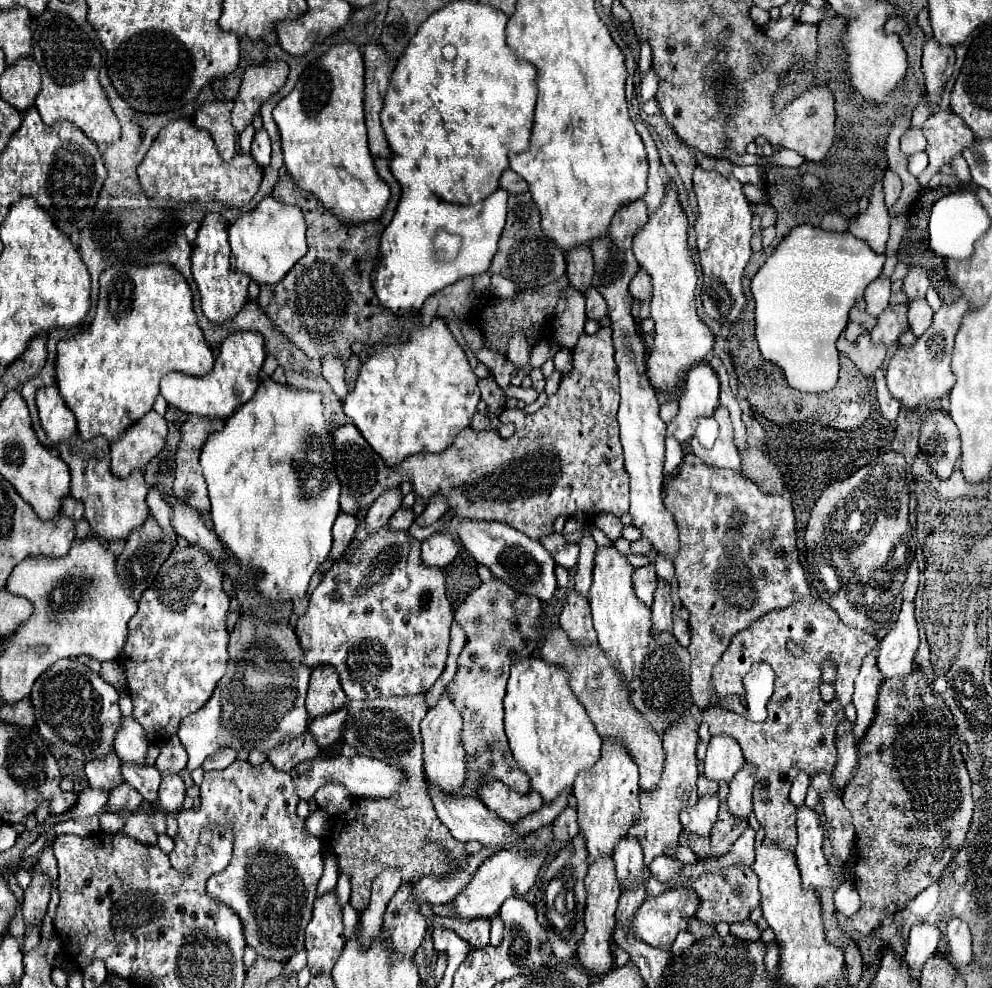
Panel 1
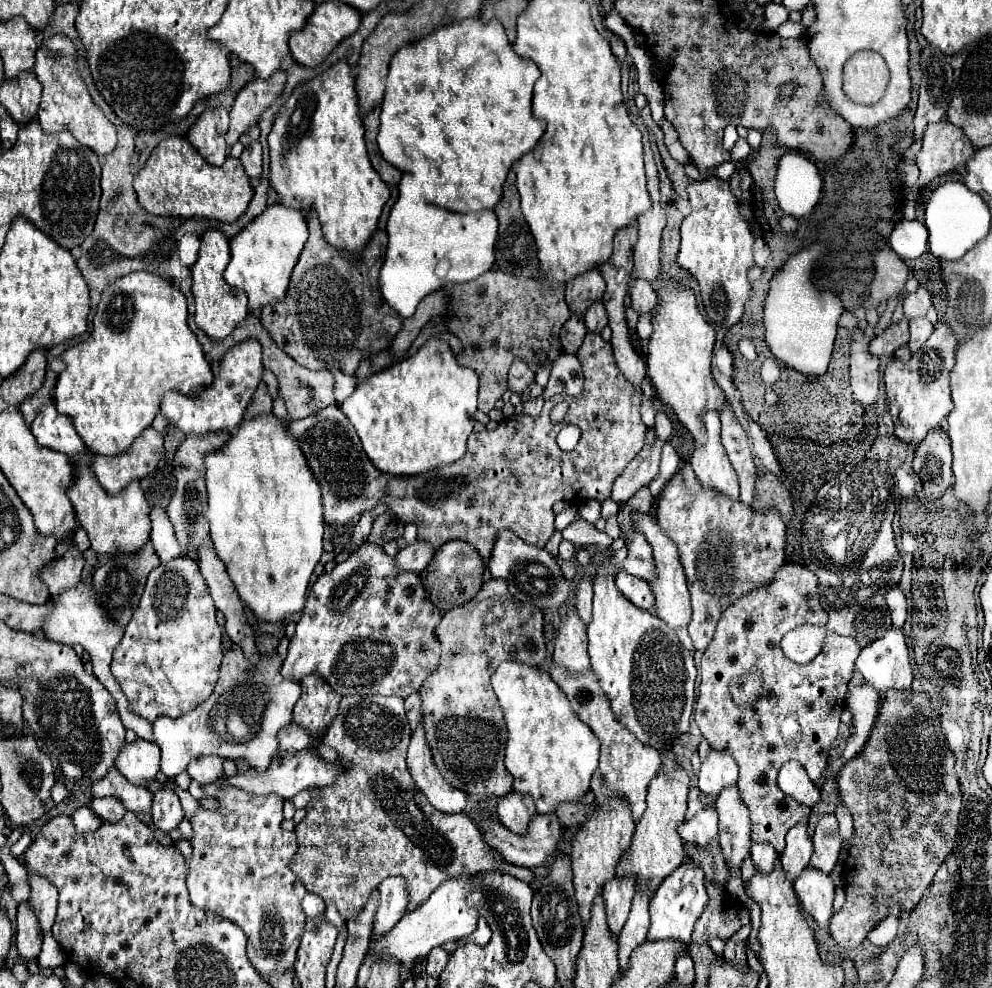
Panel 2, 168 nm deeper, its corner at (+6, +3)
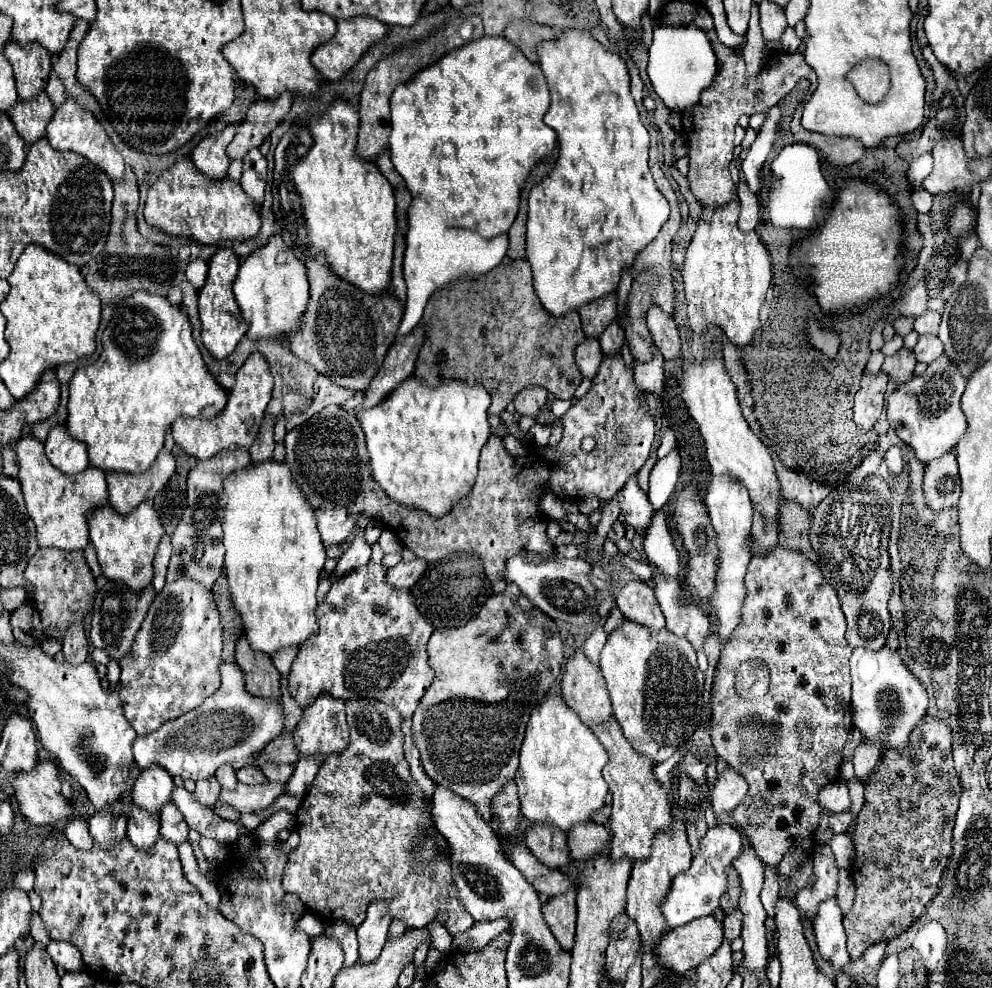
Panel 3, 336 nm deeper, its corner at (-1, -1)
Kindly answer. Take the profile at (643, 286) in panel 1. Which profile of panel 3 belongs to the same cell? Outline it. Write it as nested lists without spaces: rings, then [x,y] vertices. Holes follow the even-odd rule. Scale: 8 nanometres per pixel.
[[[654,305],[648,311],[646,323],[654,337],[654,345],[664,355],[664,359],[666,361],[678,359],[680,357],[680,335],[678,335],[678,325],[674,323],[674,319],[668,317],[658,305]]]

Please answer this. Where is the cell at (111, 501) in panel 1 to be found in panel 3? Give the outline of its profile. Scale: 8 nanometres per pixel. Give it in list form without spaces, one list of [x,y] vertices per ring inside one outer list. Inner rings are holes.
[[[144,501],[136,511],[122,517],[114,513],[112,507],[100,507],[90,515],[90,543],[96,547],[98,563],[102,573],[116,583],[124,583],[130,591],[140,593],[154,579],[154,557],[158,553],[158,543],[164,537],[164,527],[156,517],[152,501]]]

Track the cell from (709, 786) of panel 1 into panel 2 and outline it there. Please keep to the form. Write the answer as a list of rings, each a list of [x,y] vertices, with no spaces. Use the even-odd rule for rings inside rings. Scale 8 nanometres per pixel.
[[[691,787],[689,789],[689,809],[687,809],[687,817],[693,817],[705,805],[713,805],[713,797],[701,793],[699,787]]]

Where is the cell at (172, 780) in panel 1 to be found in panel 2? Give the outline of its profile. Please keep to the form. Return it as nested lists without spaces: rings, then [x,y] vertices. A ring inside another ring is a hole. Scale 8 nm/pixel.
[[[161,787],[153,793],[153,823],[163,833],[175,829],[179,821],[183,819],[183,809],[179,803],[179,797],[173,789]]]

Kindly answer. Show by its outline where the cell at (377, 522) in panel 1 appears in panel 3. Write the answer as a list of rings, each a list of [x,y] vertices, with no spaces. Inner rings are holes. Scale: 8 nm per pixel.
[[[356,537],[352,545],[346,549],[346,553],[338,559],[336,569],[330,575],[330,581],[338,581],[340,577],[364,567],[370,561],[370,553],[372,553],[372,547],[364,541],[364,537]]]

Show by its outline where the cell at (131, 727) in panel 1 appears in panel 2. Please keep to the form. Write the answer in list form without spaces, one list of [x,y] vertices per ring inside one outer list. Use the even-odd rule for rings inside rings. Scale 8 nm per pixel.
[[[137,737],[133,743],[125,743],[115,759],[115,767],[129,779],[129,783],[147,785],[159,771],[159,759],[157,745]]]

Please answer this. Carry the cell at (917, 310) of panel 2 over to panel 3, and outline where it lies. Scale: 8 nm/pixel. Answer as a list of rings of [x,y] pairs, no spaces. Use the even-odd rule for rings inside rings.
[[[926,311],[922,317],[916,319],[914,331],[918,335],[938,335],[938,325],[940,325],[940,313],[938,311]]]

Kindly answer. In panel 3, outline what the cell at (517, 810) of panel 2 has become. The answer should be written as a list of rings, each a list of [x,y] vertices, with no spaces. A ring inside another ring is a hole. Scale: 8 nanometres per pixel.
[[[530,825],[526,829],[524,843],[548,869],[566,867],[570,861],[566,833],[552,825]]]

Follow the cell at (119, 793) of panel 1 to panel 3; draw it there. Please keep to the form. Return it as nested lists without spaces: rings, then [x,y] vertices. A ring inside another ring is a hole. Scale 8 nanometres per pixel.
[[[122,803],[112,805],[106,813],[96,813],[88,821],[94,845],[100,849],[112,849],[122,837],[126,837],[126,817],[122,813]]]

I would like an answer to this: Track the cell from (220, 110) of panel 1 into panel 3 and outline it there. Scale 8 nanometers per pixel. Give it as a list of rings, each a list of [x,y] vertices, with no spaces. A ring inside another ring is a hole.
[[[226,125],[222,133],[216,137],[206,137],[198,143],[198,147],[192,151],[192,161],[200,173],[204,173],[208,179],[224,179],[228,171],[228,155],[226,147],[234,139],[236,125]]]

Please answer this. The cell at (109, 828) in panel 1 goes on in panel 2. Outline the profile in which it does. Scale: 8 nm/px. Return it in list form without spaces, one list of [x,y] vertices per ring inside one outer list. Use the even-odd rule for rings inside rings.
[[[83,805],[83,807],[79,807],[73,815],[71,815],[71,819],[73,819],[73,823],[75,823],[75,829],[77,829],[77,833],[89,833],[89,831],[97,831],[101,825],[103,825],[103,821],[101,819],[97,819],[97,815],[87,807],[87,805]]]

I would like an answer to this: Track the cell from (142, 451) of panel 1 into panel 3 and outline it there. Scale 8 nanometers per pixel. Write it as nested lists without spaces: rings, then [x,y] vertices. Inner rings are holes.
[[[166,449],[160,451],[160,457],[152,465],[152,469],[148,469],[142,475],[106,473],[110,507],[120,515],[128,515],[142,501],[154,499],[166,487],[166,483],[174,473],[176,473],[176,461]]]

